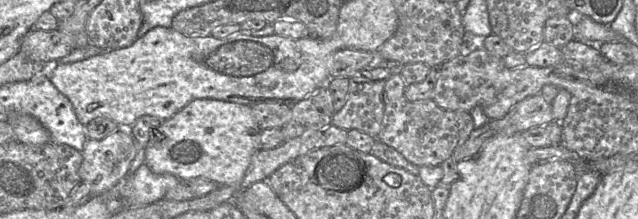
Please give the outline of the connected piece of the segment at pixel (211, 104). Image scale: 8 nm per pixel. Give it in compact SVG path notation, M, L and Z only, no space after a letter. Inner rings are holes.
M208 98L193 100L165 120L157 131L163 134L163 140L156 142L156 136L152 134L145 148L144 163L153 173L172 174L183 180L206 179L230 187L240 187L251 159L258 151L261 132L250 106Z

